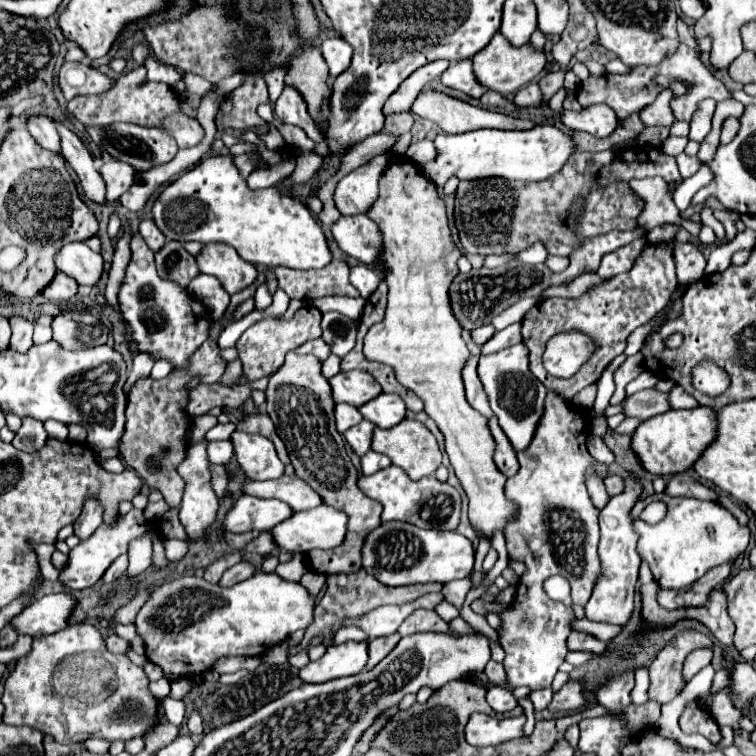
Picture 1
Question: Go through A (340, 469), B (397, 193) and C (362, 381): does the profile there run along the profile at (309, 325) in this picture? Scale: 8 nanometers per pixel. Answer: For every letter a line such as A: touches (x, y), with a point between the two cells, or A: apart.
A: touches (283, 362)
B: apart
C: apart

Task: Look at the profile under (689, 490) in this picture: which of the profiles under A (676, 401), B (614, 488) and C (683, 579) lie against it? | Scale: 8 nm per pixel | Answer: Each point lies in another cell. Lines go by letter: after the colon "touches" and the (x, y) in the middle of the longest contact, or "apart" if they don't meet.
A: apart
B: apart
C: touches (689, 497)

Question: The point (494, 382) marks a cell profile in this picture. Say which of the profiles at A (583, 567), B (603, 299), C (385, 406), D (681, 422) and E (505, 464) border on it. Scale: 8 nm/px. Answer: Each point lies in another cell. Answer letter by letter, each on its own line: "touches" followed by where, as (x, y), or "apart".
A: touches (538, 425)
B: touches (531, 370)
C: apart
D: apart
E: touches (505, 434)

